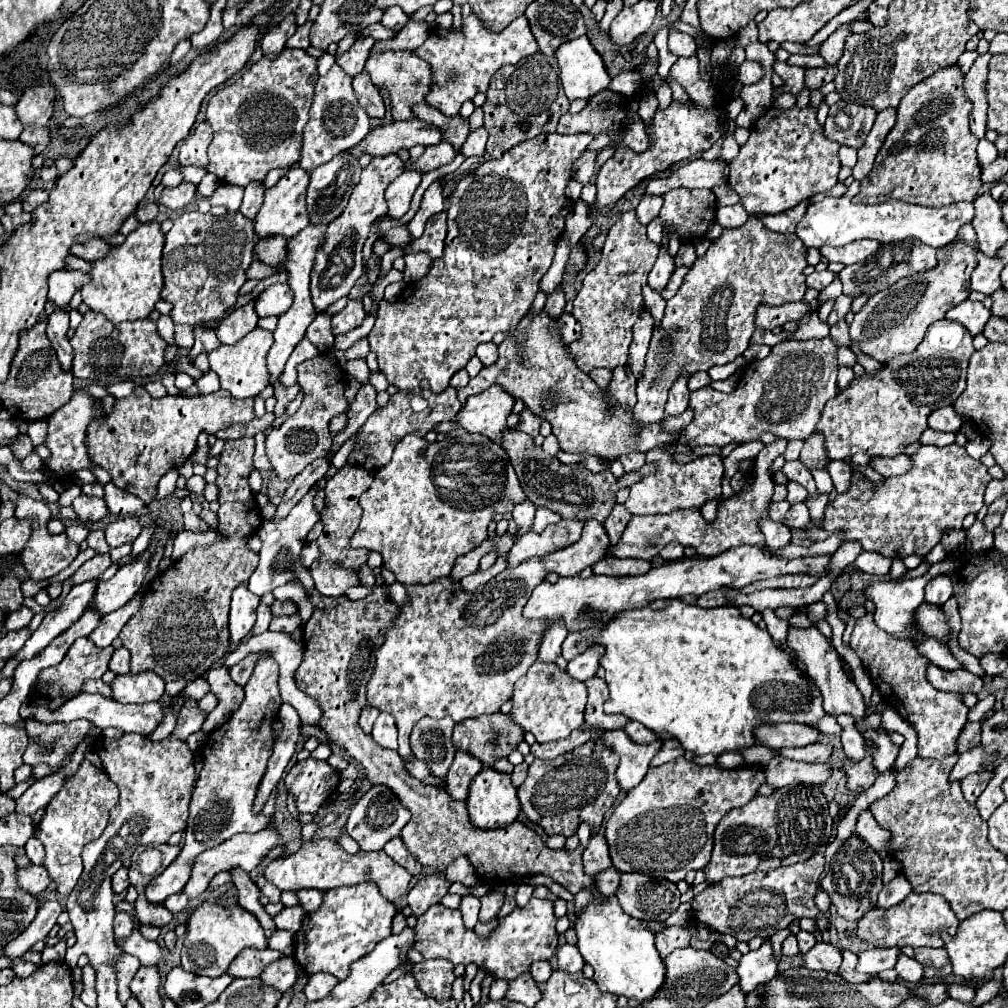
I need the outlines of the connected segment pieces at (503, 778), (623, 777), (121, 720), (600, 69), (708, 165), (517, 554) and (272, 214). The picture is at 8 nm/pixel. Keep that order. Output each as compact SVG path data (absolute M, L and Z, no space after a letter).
M484 767L470 783L466 807L470 823L496 823L496 825L474 825L474 827L506 827L520 813L516 787L510 775L498 773Z
M622 729L606 731L600 737L600 741L610 743L610 747L614 747L616 753L620 755L620 765L616 769L616 779L618 779L622 791L628 791L628 787L636 787L644 779L644 775L646 775L646 771L650 767L652 757L662 747L660 739L652 741L648 745L630 743L628 735Z
M78 693L74 697L70 697L66 703L62 703L58 709L52 707L40 707L40 705L30 705L24 703L20 707L20 717L22 719L34 719L40 723L70 723L76 719L86 719L92 725L106 729L106 727L118 727L124 733L140 733L140 735L150 735L158 723L162 721L162 709L160 703L142 703L142 705L122 705L114 699L108 699L104 695L90 695L90 693Z
M586 35L562 43L554 57L560 67L560 85L570 101L590 99L608 87L610 75Z
M694 159L690 163L682 163L674 171L670 171L664 177L654 177L650 179L646 193L650 195L664 195L676 187L686 187L686 189L698 189L706 187L712 189L716 185L726 183L726 163L718 161L704 161L704 159Z
M558 521L548 525L540 535L530 531L520 539L514 539L508 557L508 567L516 567L518 563L530 557L542 557L576 543L582 535L582 527L582 521Z
M292 167L274 187L266 189L264 193L264 203L254 219L254 229L258 239L268 239L268 237L294 237L302 227L308 225L306 219L306 187L308 187L308 173L302 171L300 167Z

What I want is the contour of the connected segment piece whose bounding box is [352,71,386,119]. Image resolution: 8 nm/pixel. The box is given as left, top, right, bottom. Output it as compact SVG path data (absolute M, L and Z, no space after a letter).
M366 71L358 73L352 81L352 87L354 87L354 93L358 95L358 101L360 105L364 107L364 111L370 115L370 117L376 117L376 119L382 119L384 113L386 113L386 107L382 103L382 97L380 97L380 91L378 87L370 81L370 75Z

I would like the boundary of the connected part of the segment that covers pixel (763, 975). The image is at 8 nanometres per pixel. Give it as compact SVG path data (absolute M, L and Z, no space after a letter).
M766 939L766 943L760 949L748 951L746 955L742 955L740 965L738 965L738 975L740 975L738 985L744 993L750 993L758 985L772 981L776 971L778 971L778 965L774 961L770 941Z

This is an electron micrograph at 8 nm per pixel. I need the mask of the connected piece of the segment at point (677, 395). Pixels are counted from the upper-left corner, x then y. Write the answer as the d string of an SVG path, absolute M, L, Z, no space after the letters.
M684 375L682 379L678 379L678 383L674 383L674 387L670 389L668 395L668 403L666 403L666 415L682 415L688 409L688 401L690 401L690 391L688 391L688 375Z

